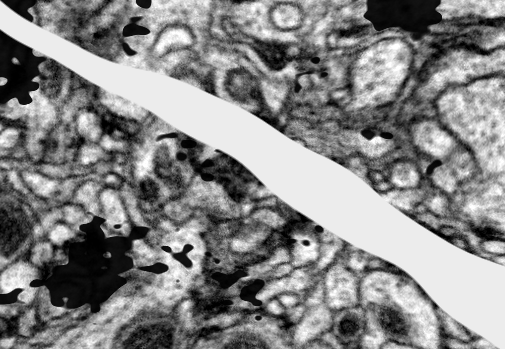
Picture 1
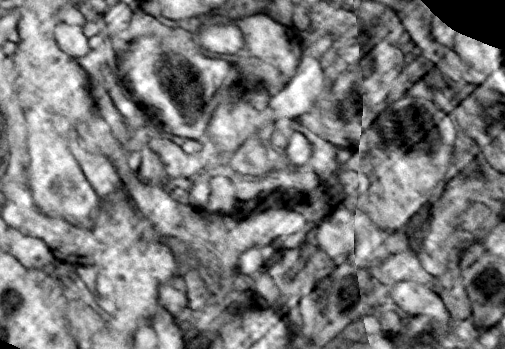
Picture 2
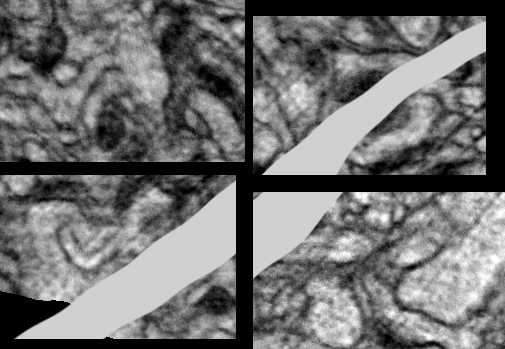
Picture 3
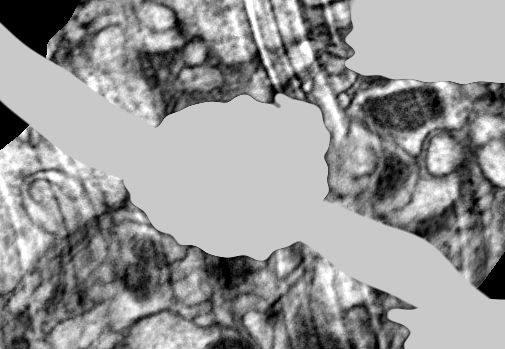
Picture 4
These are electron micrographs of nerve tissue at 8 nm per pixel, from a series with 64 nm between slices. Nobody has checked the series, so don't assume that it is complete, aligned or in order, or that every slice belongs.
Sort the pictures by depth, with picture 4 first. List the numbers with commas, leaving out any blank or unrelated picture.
4, 2, 3, 1

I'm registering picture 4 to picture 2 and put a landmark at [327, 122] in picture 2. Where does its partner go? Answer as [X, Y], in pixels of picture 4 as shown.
[298, 300]

